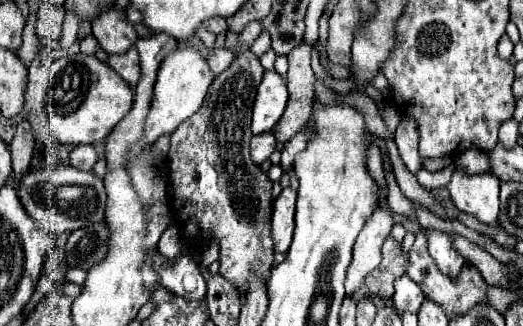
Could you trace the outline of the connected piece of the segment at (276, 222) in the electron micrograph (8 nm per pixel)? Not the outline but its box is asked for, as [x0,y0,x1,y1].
[270,188,296,254]

